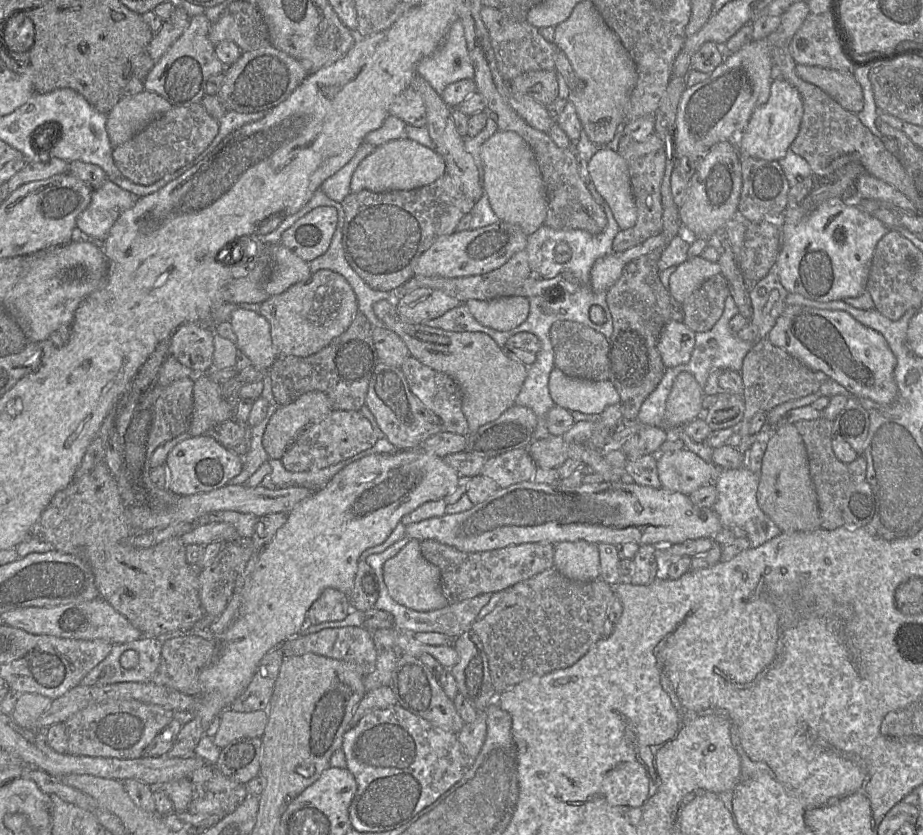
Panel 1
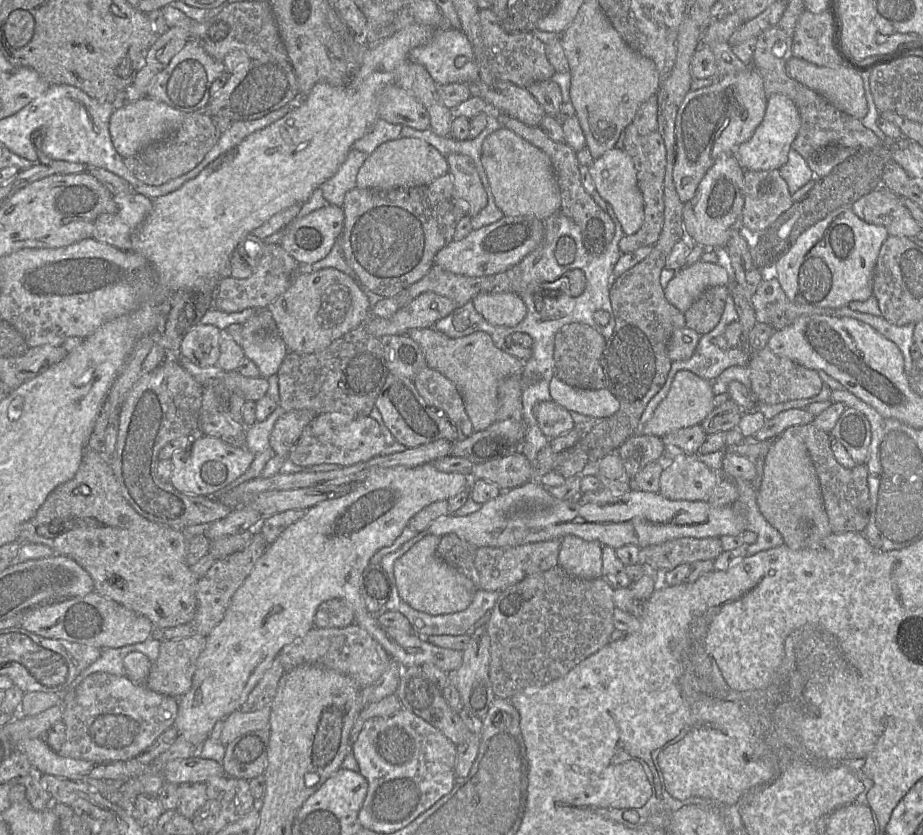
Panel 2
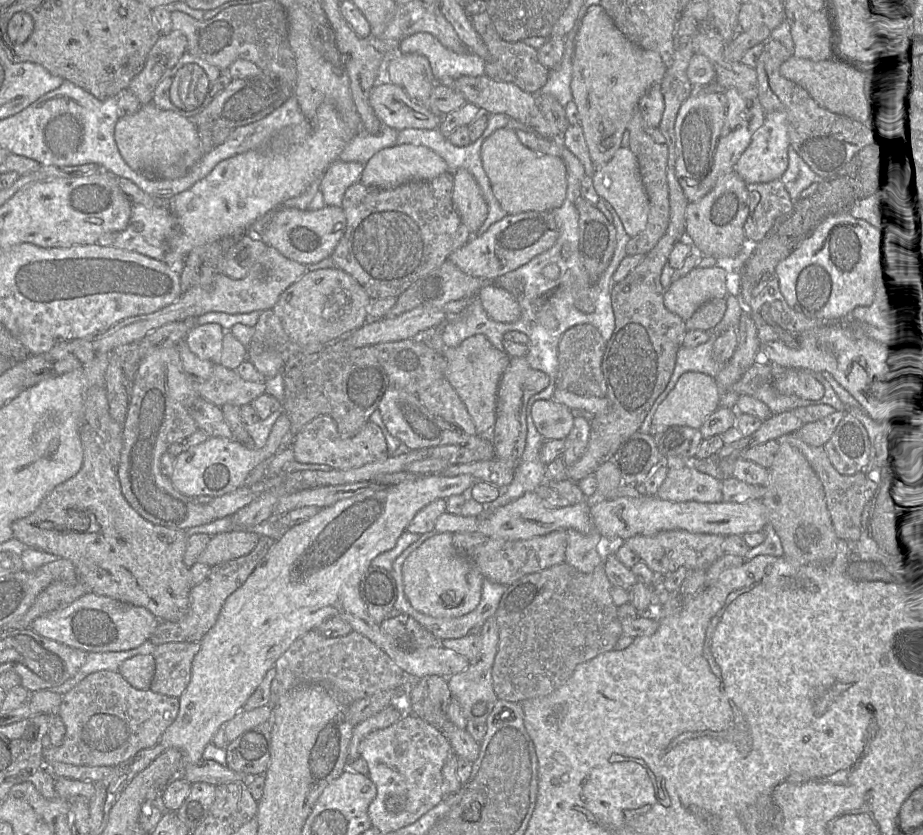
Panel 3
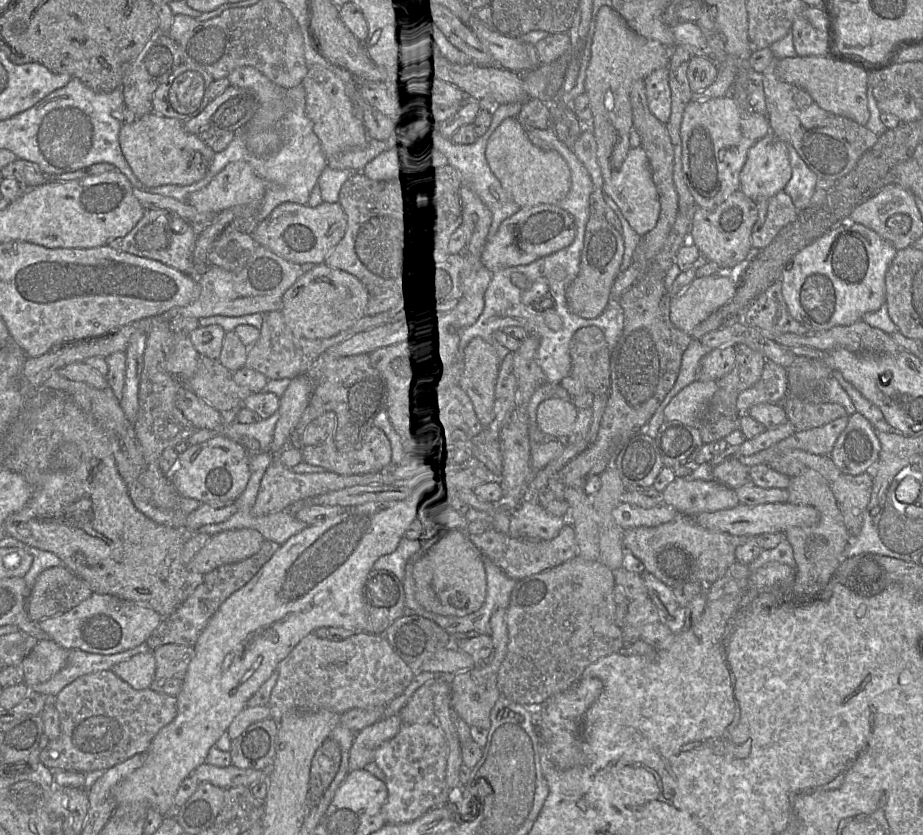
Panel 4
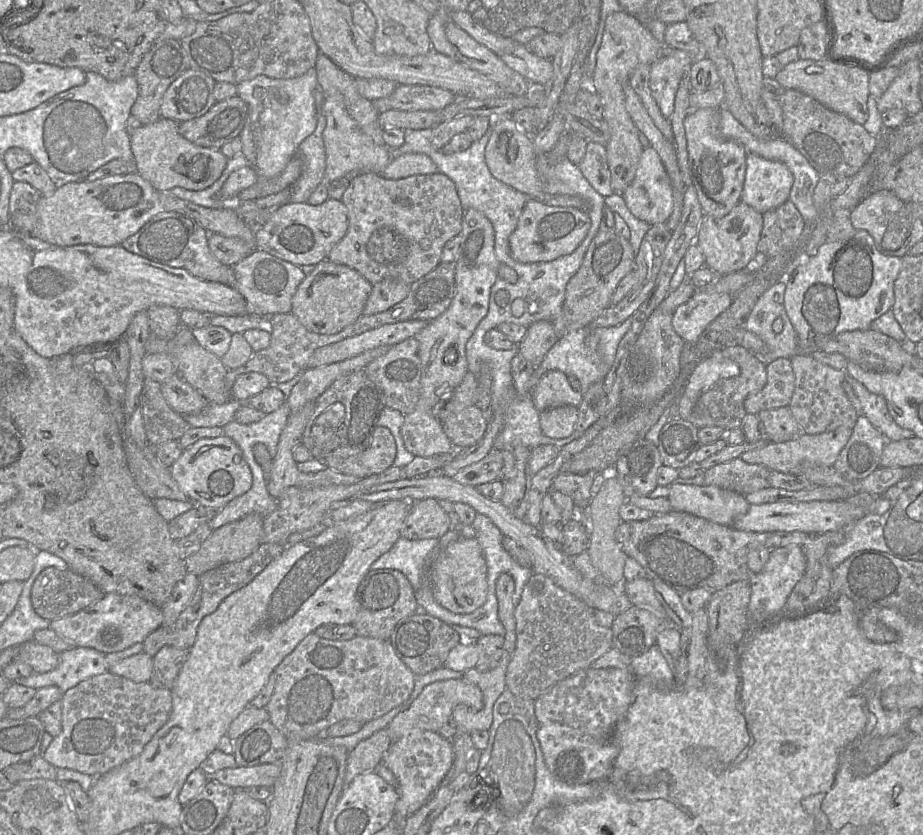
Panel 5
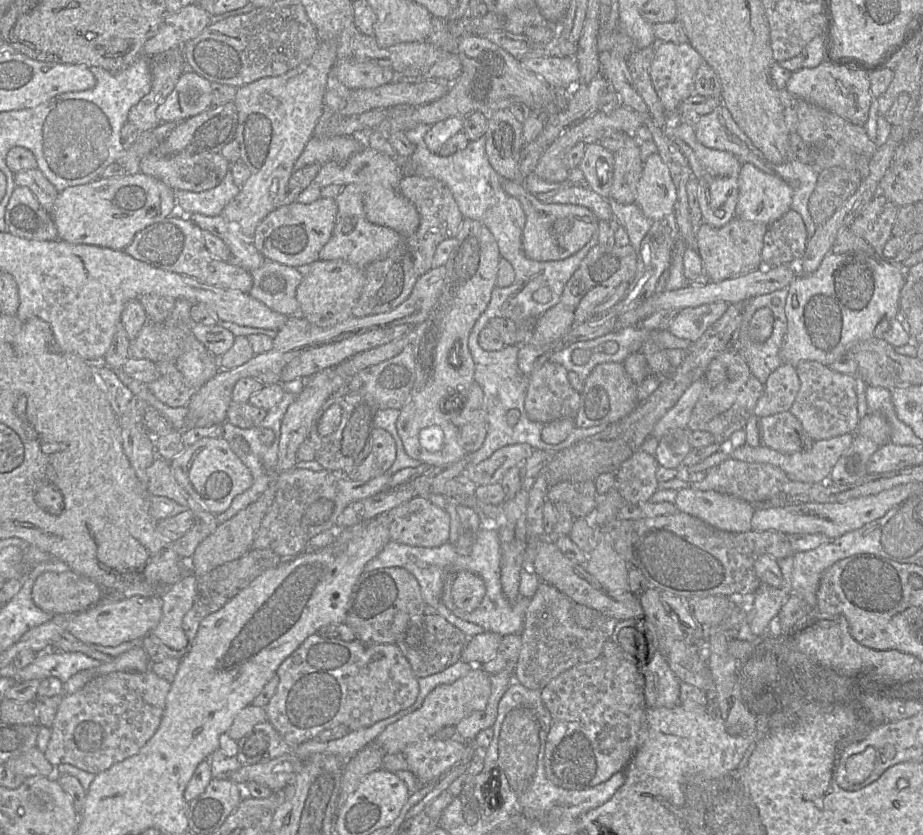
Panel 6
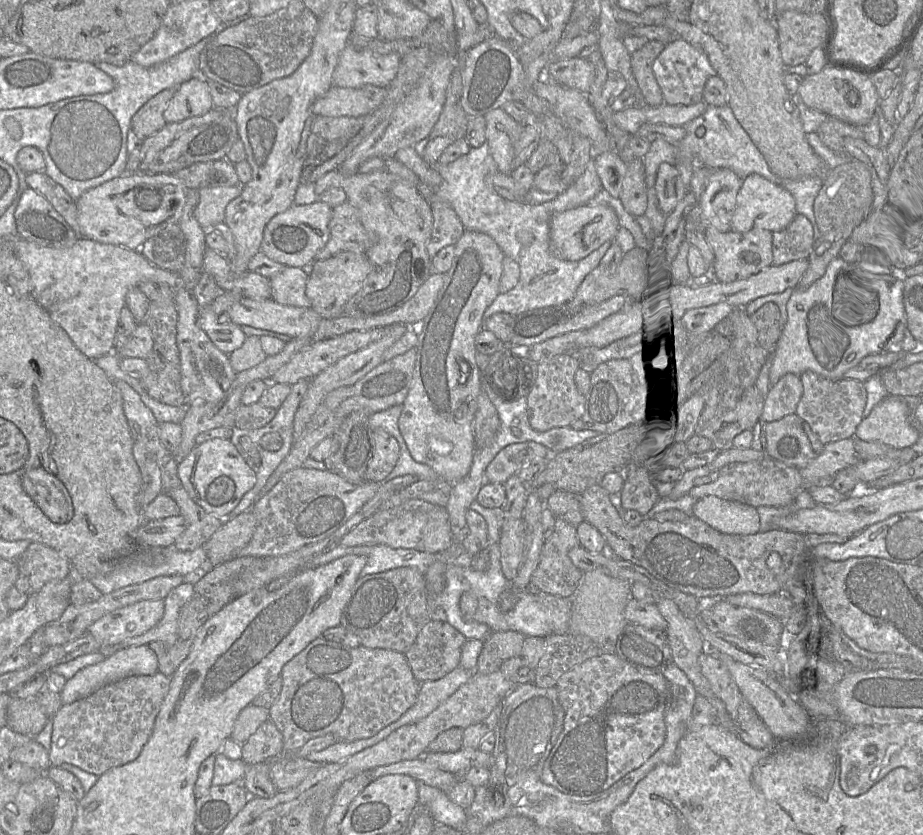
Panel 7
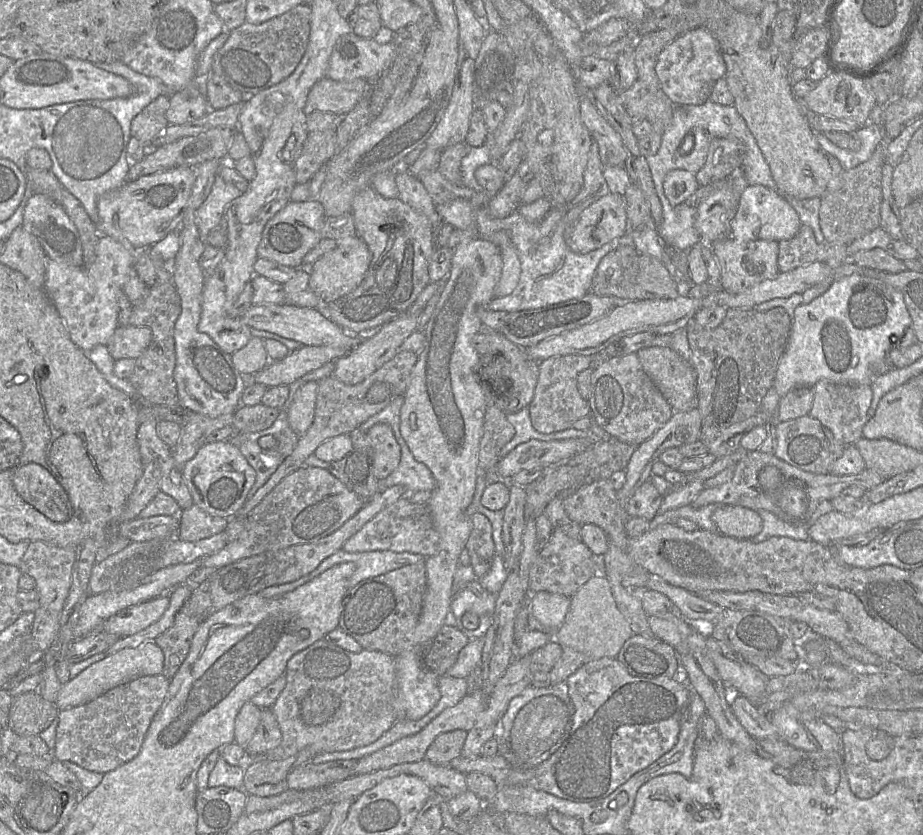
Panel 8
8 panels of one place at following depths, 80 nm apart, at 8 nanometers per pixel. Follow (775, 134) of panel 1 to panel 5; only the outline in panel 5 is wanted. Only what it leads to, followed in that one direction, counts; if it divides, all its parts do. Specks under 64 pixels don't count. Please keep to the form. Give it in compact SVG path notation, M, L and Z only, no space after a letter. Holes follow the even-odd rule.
M747 154L740 201L763 214L789 200L793 181L784 163Z

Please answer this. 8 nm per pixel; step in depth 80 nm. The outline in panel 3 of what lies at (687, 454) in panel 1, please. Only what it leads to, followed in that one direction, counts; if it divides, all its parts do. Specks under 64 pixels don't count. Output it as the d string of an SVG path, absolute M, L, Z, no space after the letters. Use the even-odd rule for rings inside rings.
M687 464L681 468L668 468L667 476L657 491L657 497L670 502L700 502L720 503L722 502L722 482Z

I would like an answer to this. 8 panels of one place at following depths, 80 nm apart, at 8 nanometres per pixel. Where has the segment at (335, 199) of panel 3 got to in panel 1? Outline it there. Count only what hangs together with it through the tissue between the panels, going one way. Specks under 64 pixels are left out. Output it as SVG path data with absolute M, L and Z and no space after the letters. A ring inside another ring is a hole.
M363 142L350 161L334 175L326 179L322 185L322 191L332 200L342 203L351 193L350 184L353 173L359 164L372 152L376 146Z

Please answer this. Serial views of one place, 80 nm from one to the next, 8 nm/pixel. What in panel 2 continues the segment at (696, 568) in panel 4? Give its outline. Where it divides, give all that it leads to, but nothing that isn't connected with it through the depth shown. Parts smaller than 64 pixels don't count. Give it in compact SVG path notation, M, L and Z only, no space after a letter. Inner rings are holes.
M683 537L641 548L640 562L649 564L655 571L669 571L680 564L690 565L697 561L714 560L722 553L722 551L722 544L719 537Z

